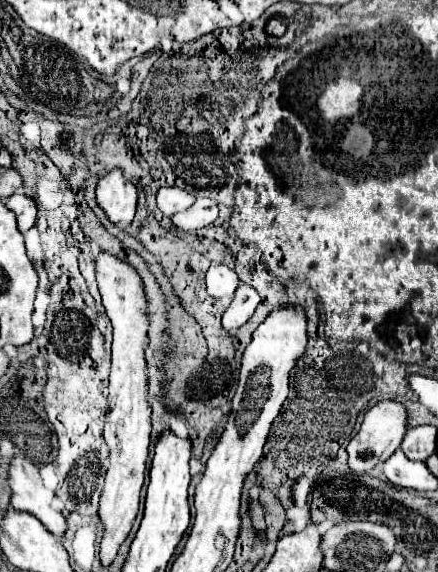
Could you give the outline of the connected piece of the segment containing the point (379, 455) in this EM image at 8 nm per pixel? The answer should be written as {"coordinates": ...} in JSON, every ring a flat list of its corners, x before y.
{"coordinates":[[393,399,377,401,365,413,365,419,363,419,363,423,359,427,359,433,351,439,351,443,347,447,349,467,355,473,365,473,365,471,373,469,375,465,387,461,401,447,401,441,403,441,407,429,409,429,409,415,407,415,407,409,405,409,403,403,393,401]]}

